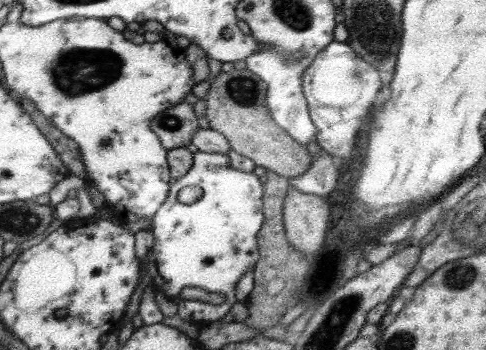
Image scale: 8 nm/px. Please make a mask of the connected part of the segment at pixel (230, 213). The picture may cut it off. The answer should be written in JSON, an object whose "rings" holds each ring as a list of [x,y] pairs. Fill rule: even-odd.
{"rings":[[[194,153],[193,163],[189,172],[184,177],[173,181],[169,187],[167,200],[163,202],[159,210],[152,217],[149,225],[151,233],[155,237],[153,247],[143,257],[141,264],[148,269],[151,284],[157,292],[176,302],[179,306],[178,315],[187,321],[200,325],[221,320],[230,311],[235,303],[235,285],[247,269],[254,269],[259,259],[258,234],[264,224],[262,209],[263,180],[252,172],[237,171],[229,166],[229,156],[225,153]],[[185,187],[199,187],[203,195],[199,201],[185,205],[179,203],[177,197],[179,191]],[[185,287],[199,287],[209,293],[221,293],[225,295],[225,301],[219,305],[203,303],[200,300],[182,299],[181,290]]]}

